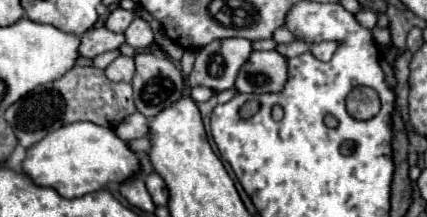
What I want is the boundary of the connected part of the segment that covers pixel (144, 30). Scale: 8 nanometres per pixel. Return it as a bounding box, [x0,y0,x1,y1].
[124,17,154,47]

